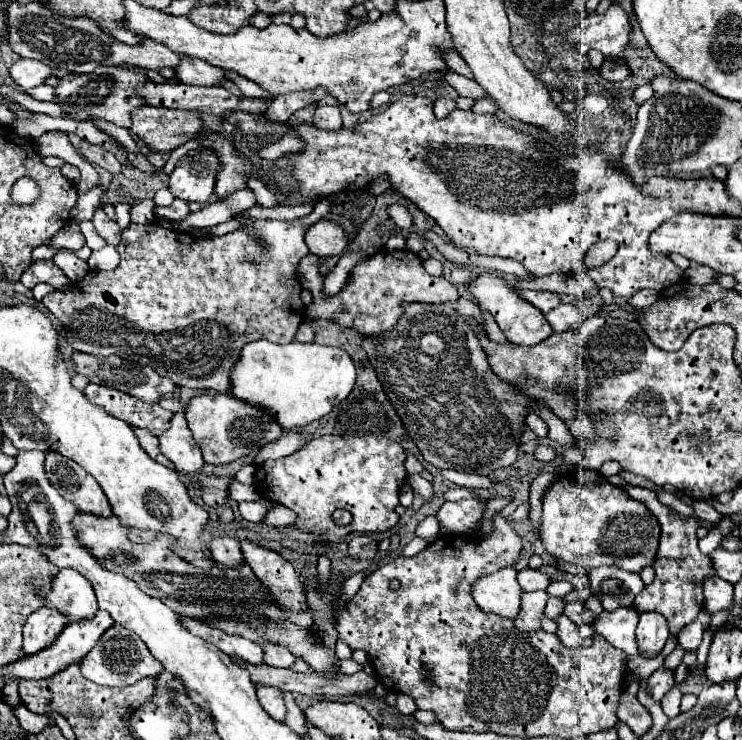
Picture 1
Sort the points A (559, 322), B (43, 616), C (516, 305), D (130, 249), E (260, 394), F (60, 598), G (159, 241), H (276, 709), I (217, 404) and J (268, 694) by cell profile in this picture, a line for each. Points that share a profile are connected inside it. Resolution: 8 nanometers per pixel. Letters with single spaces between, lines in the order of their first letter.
A
B
C
D G
E
F
H J
I

